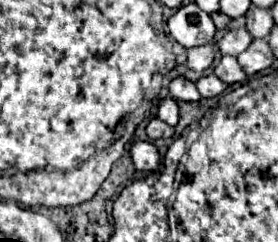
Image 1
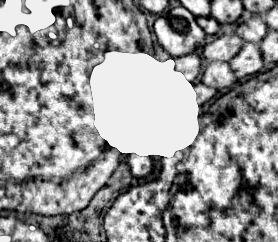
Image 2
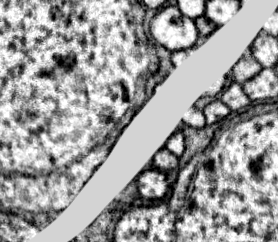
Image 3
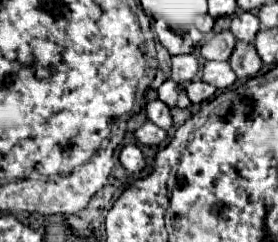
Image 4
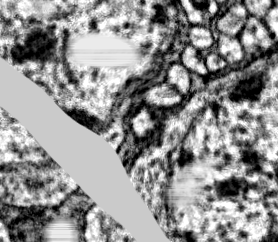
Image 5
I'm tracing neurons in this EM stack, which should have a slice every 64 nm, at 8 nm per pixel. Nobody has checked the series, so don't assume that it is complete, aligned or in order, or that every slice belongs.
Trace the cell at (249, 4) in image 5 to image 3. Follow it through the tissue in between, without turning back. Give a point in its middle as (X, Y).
(267, 50)

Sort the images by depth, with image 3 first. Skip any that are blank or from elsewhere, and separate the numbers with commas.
3, 1, 2, 4, 5

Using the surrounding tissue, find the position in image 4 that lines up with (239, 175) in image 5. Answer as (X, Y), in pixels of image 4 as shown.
(229, 195)

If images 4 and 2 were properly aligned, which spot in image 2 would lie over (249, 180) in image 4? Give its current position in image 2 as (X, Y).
(253, 184)

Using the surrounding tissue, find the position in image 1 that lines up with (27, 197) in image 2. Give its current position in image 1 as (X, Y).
(28, 183)

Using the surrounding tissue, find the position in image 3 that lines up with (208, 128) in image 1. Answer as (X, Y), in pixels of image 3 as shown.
(209, 152)

